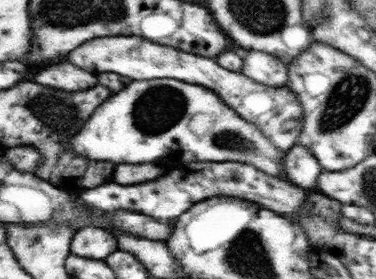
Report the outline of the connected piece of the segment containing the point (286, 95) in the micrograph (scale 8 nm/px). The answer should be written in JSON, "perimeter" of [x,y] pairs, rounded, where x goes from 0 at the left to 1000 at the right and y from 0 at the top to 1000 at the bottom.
{"perimeter":[[[309,129],[309,136],[250,136],[223,151],[213,179],[191,179],[191,194],[176,194],[181,222],[202,222],[218,251],[234,258],[303,258],[319,272],[335,272],[346,287],[404,287],[418,280],[457,280],[489,294],[521,297],[527,308],[553,312],[574,341],[622,387],[649,427],[676,441],[702,484],[707,484],[745,541],[763,545],[793,502],[798,466],[787,480],[750,473],[755,437],[771,423],[793,423],[806,409],[803,369],[785,348],[782,326],[766,308],[702,308],[657,269],[628,254],[596,251],[574,229],[572,208],[543,208],[527,197],[511,201],[497,186],[479,186],[441,161],[404,158],[378,136],[351,129]]]}

